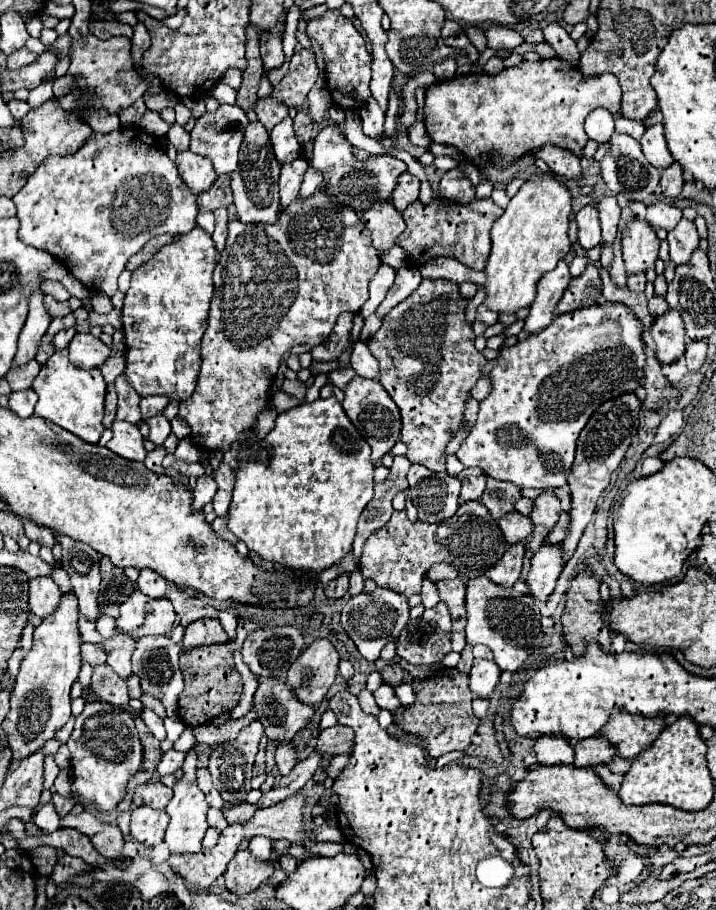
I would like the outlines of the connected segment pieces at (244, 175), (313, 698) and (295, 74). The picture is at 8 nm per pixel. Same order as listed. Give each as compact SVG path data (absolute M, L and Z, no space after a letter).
M260 121L248 123L244 129L242 149L238 151L238 169L230 173L232 179L232 191L234 191L234 203L238 209L238 219L242 223L276 223L278 221L278 209L280 209L280 197L278 197L278 159L274 157L274 149L270 149L270 133Z
M316 639L314 643L310 643L306 647L306 651L298 657L298 661L294 661L294 665L288 671L288 683L294 687L296 697L302 703L308 705L320 705L324 695L328 693L328 689L332 687L336 673L338 673L338 651L334 649L334 645L328 639Z
M302 47L290 59L288 75L278 85L274 85L272 97L288 107L298 109L298 107L302 107L308 91L314 87L316 79L318 79L318 67L316 67L314 53L306 47Z

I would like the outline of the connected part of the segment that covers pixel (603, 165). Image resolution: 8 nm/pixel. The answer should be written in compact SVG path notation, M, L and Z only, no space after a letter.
M614 133L608 141L608 145L610 145L610 153L600 161L600 175L612 193L616 193L616 195L620 193L632 201L644 201L648 195L658 191L660 173L656 167L652 167L646 161L646 157L640 149L640 143L636 139L632 139L630 135L624 135L624 133Z

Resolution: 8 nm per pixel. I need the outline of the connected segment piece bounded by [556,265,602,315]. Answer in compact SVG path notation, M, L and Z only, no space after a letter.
M586 265L584 273L580 277L570 279L570 289L566 289L562 301L556 305L556 315L580 309L580 307L590 307L602 301L602 281L598 277L598 267L596 265Z

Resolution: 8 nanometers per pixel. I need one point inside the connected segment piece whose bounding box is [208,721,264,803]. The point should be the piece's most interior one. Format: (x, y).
(231, 762)

